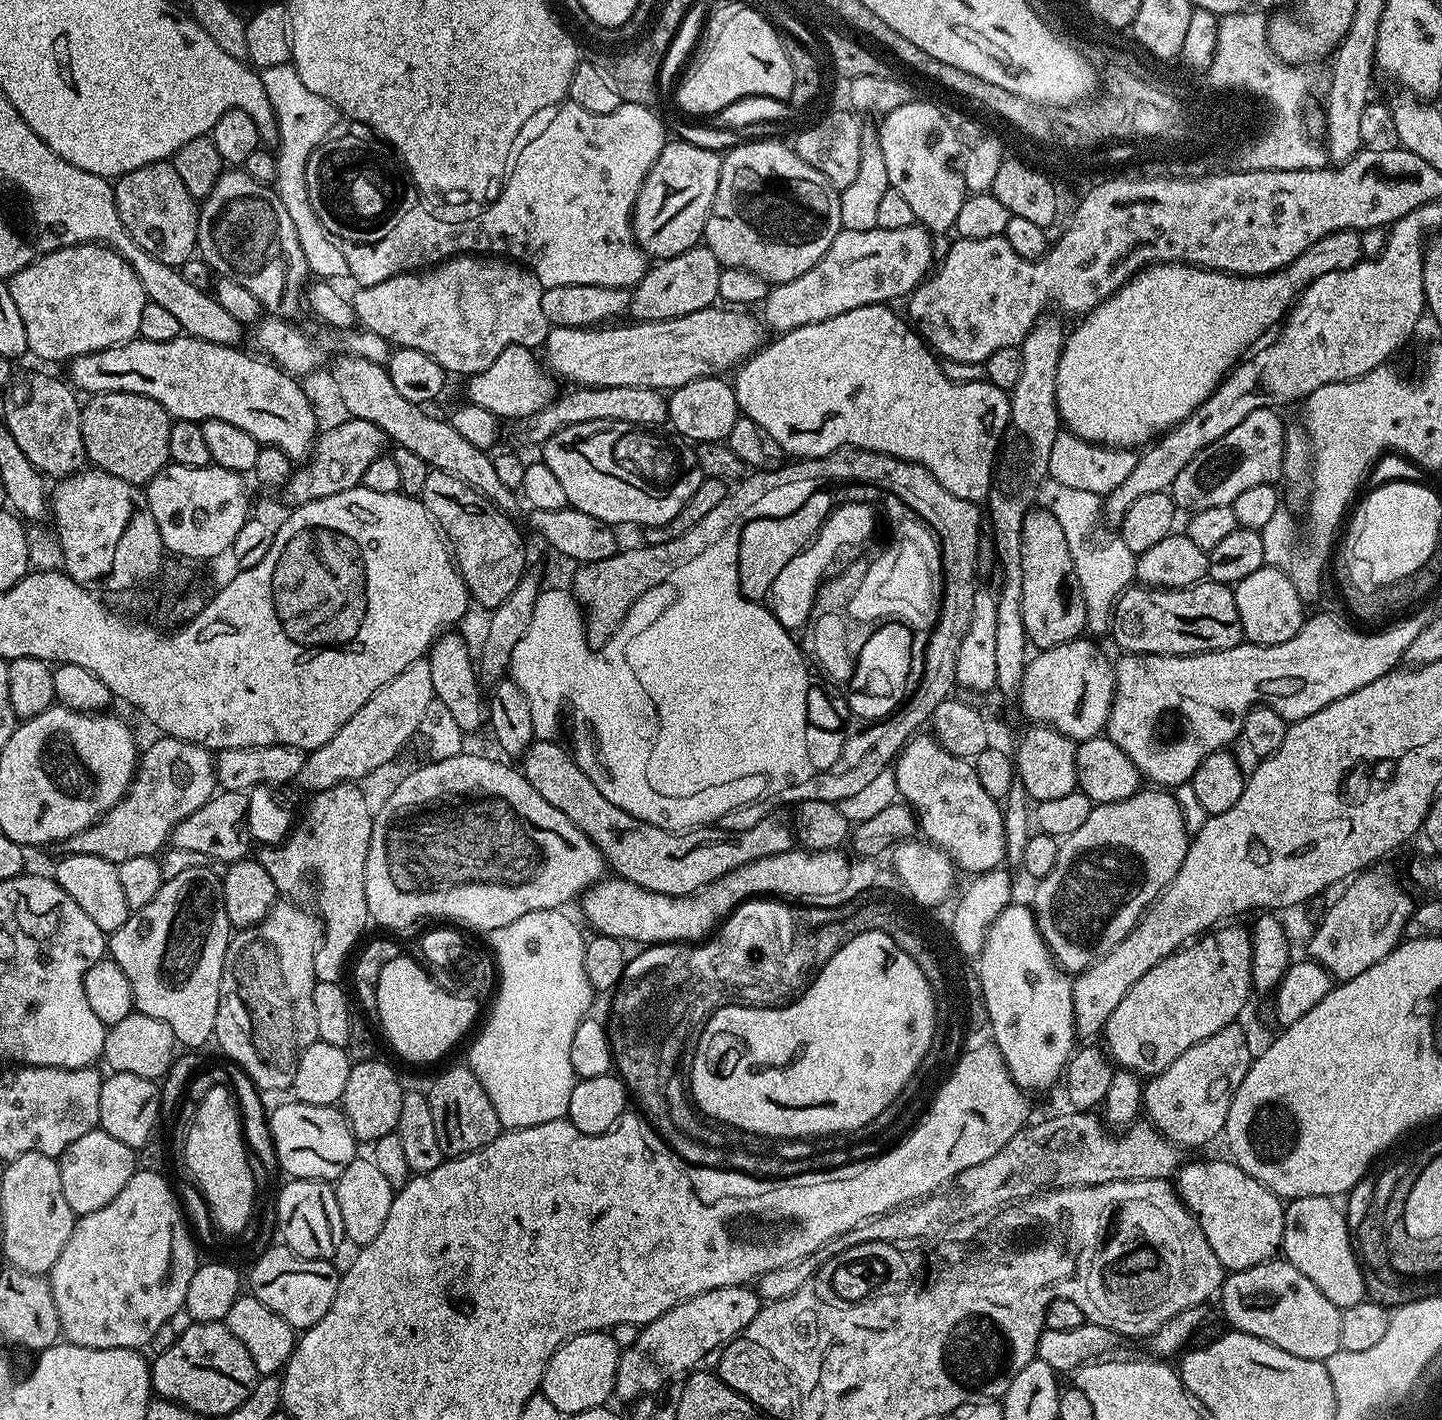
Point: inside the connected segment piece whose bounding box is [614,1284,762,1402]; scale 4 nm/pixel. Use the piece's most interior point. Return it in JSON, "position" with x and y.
{"position":[666,1347]}

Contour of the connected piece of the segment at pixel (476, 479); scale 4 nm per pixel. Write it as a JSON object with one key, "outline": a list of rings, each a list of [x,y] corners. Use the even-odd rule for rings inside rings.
{"outline":[[[343,354],[336,360],[336,365],[331,365],[331,378],[337,383],[339,392],[349,412],[349,417],[353,419],[374,422],[382,431],[385,437],[392,441],[397,447],[408,449],[417,454],[431,469],[450,474],[452,477],[459,478],[460,481],[466,482],[472,489],[478,490],[485,498],[487,498],[497,508],[502,509],[506,513],[513,513],[516,506],[515,491],[503,485],[495,473],[492,456],[480,447],[471,445],[458,430],[454,430],[452,424],[447,419],[436,418],[426,412],[421,405],[414,404],[402,398],[398,390],[394,387],[394,382],[385,367],[378,364],[372,364],[366,358],[354,356],[351,354]]]}

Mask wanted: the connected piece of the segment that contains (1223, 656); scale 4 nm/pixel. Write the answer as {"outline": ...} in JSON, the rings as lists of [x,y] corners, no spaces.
{"outline":[[[1408,614],[1403,618],[1393,619],[1387,625],[1389,628],[1385,632],[1368,633],[1355,632],[1354,629],[1347,628],[1344,624],[1339,624],[1332,616],[1309,615],[1301,626],[1300,632],[1294,634],[1294,638],[1290,638],[1290,642],[1282,642],[1281,644],[1249,644],[1242,642],[1236,648],[1227,648],[1226,650],[1218,650],[1217,652],[1196,652],[1192,656],[1121,655],[1119,657],[1121,660],[1119,661],[1117,659],[1114,664],[1116,669],[1116,689],[1114,690],[1114,698],[1110,706],[1110,714],[1108,715],[1106,735],[1108,739],[1116,743],[1118,750],[1122,750],[1122,754],[1126,754],[1126,758],[1130,758],[1130,762],[1134,762],[1134,766],[1145,781],[1153,780],[1156,783],[1153,785],[1163,786],[1168,790],[1175,789],[1177,786],[1187,784],[1191,781],[1194,770],[1198,770],[1198,766],[1211,752],[1219,752],[1227,749],[1229,747],[1228,743],[1235,736],[1237,739],[1243,733],[1244,719],[1251,708],[1267,706],[1273,708],[1285,722],[1295,722],[1302,718],[1310,718],[1310,714],[1318,714],[1318,710],[1330,706],[1330,702],[1334,702],[1338,698],[1346,698],[1346,694],[1354,694],[1354,690],[1362,690],[1362,686],[1370,686],[1370,682],[1374,682],[1378,678],[1385,676],[1388,672],[1393,671],[1403,661],[1404,652],[1410,646],[1410,642],[1414,642],[1414,638],[1418,638],[1418,634],[1422,634],[1422,630],[1424,629],[1426,623],[1425,617],[1422,618],[1412,615],[1416,614]]]}

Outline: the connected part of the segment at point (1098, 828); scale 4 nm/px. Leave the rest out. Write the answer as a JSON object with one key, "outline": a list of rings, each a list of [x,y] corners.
{"outline":[[[1141,790],[1122,802],[1095,805],[1090,818],[1086,818],[1086,822],[1082,822],[1081,828],[1074,830],[1074,834],[1063,837],[1060,849],[1058,850],[1058,862],[1054,862],[1054,870],[1050,870],[1050,874],[1043,876],[1035,885],[1036,893],[1033,894],[1032,900],[1030,899],[1030,907],[1035,915],[1036,925],[1046,942],[1046,946],[1050,950],[1052,959],[1069,974],[1084,972],[1090,965],[1096,964],[1106,954],[1110,954],[1110,950],[1114,950],[1114,946],[1118,946],[1118,942],[1122,942],[1122,938],[1126,938],[1126,934],[1130,934],[1130,930],[1136,928],[1141,916],[1144,915],[1145,908],[1172,883],[1172,879],[1178,874],[1178,870],[1186,858],[1186,850],[1190,843],[1190,833],[1188,827],[1184,825],[1184,815],[1180,809],[1180,803],[1171,791],[1152,791],[1156,792]]]}

